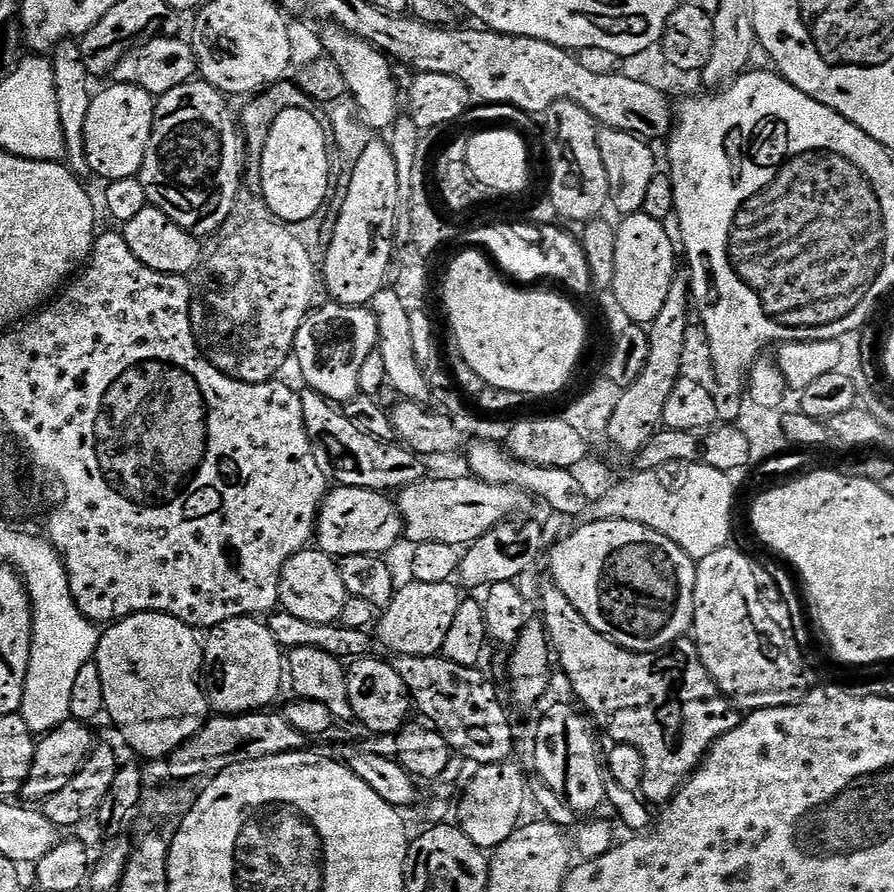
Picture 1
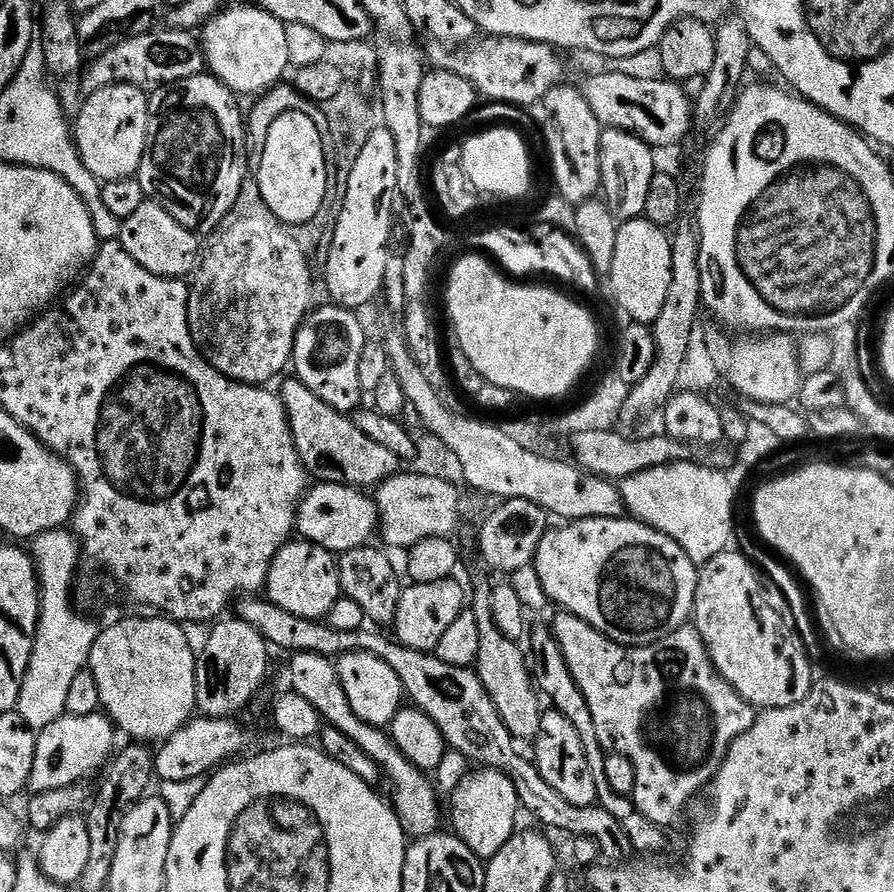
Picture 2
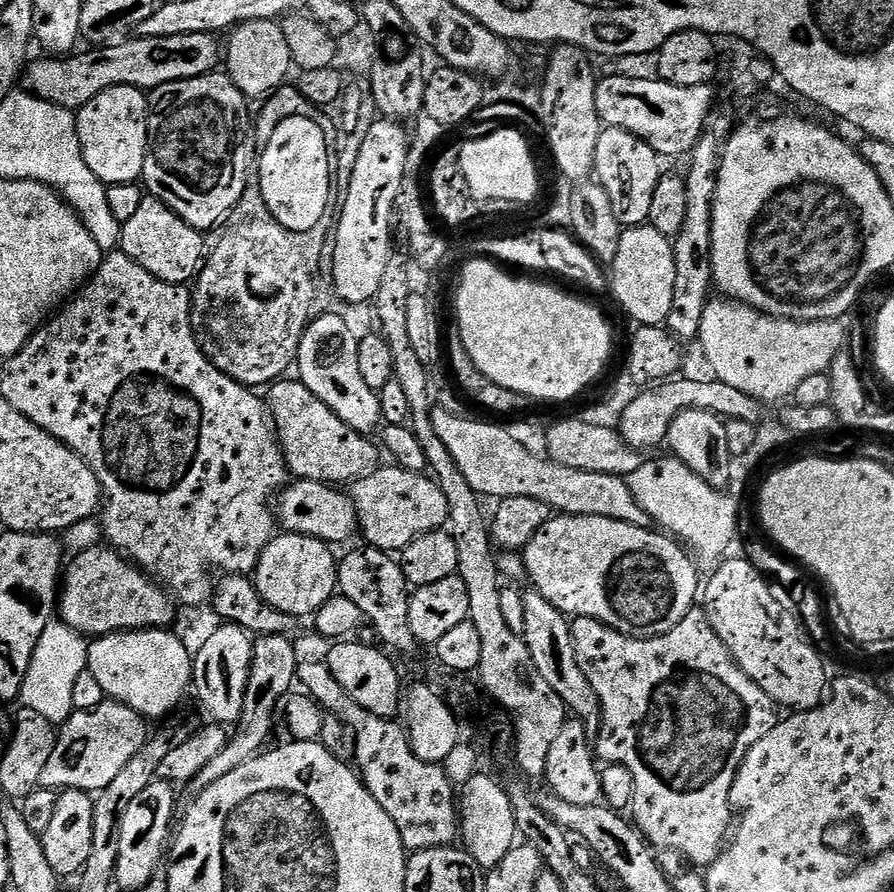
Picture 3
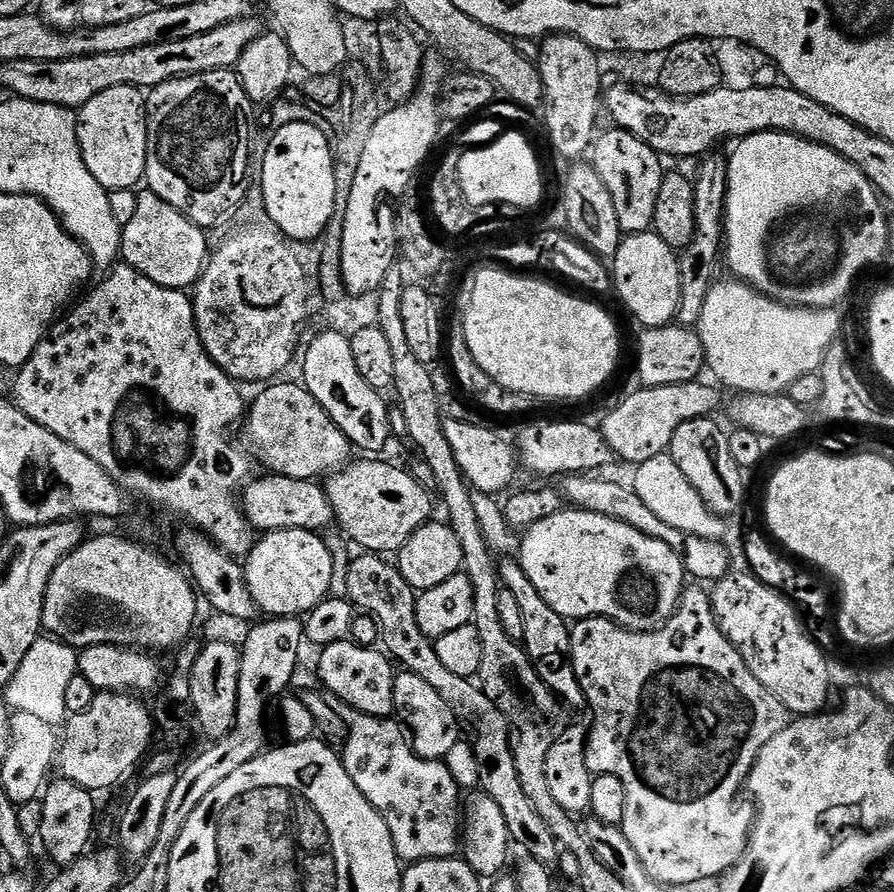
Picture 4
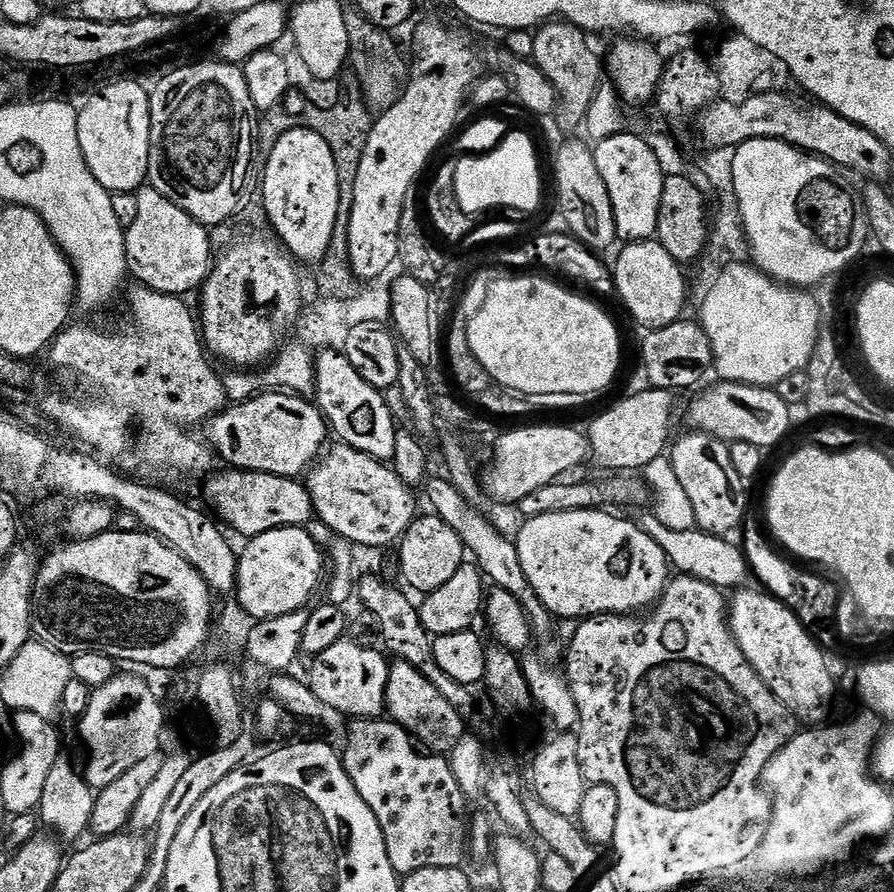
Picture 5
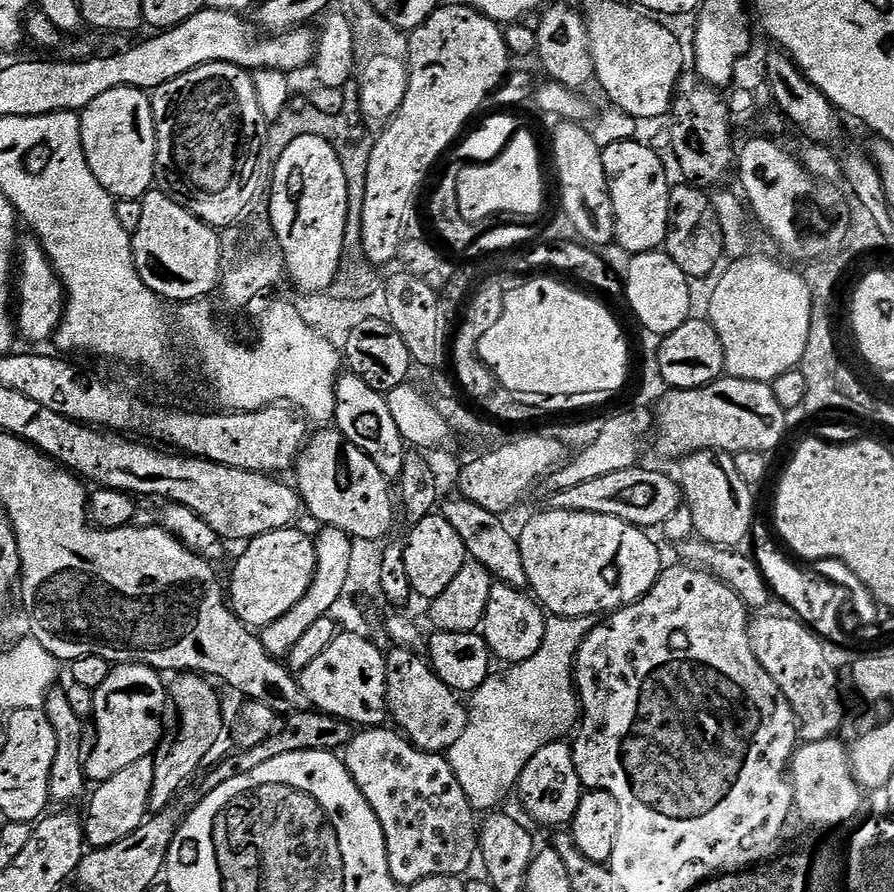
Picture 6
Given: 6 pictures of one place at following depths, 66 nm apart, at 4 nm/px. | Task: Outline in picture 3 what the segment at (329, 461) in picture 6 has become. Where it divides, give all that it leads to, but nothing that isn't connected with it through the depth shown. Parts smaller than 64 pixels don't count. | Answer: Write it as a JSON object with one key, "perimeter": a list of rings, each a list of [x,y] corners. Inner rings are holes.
{"perimeter":[[[381,466],[351,485],[356,518],[369,545],[389,554],[399,553],[420,536],[443,529],[449,523],[446,496],[431,475],[399,466]]]}

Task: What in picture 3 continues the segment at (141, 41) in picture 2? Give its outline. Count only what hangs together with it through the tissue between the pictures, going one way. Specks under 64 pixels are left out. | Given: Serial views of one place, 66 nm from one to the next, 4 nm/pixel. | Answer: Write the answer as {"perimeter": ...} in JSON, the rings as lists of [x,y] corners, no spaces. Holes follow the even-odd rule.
{"perimeter":[[[213,33],[182,34],[174,38],[128,38],[107,46],[96,46],[81,56],[33,59],[23,71],[22,84],[33,96],[57,104],[60,108],[79,110],[98,94],[111,88],[130,86],[141,90],[160,88],[175,80],[189,80],[217,71],[222,60],[222,44]]]}

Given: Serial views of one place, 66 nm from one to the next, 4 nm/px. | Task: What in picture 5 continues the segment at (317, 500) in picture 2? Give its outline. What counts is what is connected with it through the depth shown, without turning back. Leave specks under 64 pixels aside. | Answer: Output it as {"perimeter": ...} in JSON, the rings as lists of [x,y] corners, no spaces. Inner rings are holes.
{"perimeter":[[[243,470],[224,471],[228,472],[217,471],[207,477],[204,494],[212,503],[211,511],[243,538],[266,534],[266,530],[275,528],[298,528],[307,525],[308,519],[313,519],[312,495],[299,479]]]}

